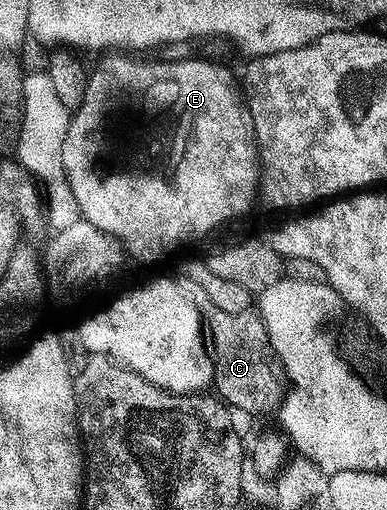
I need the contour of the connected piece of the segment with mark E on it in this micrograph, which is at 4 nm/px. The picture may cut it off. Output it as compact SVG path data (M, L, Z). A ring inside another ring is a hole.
M103 56L95 69L89 70L84 91L84 103L73 110L68 135L64 135L64 171L76 195L76 203L82 212L81 220L87 221L100 231L114 237L127 254L139 257L142 261L154 261L165 255L177 245L186 245L189 241L198 241L209 233L225 227L229 221L238 221L253 205L260 193L260 162L258 143L252 139L250 111L244 107L244 93L234 86L234 77L217 61L111 61L111 56Z

